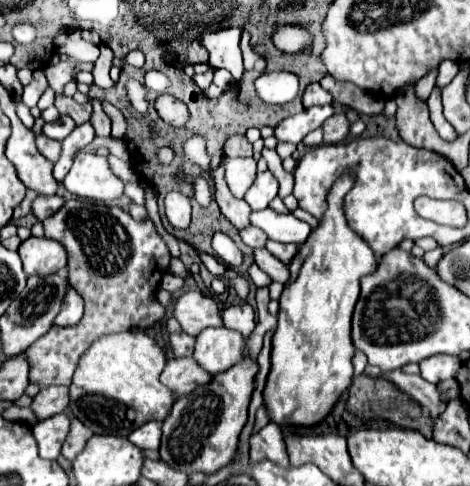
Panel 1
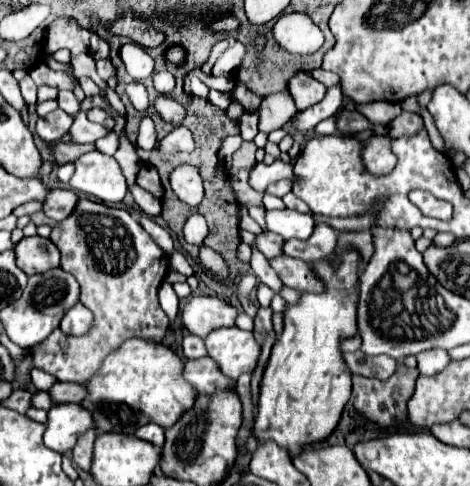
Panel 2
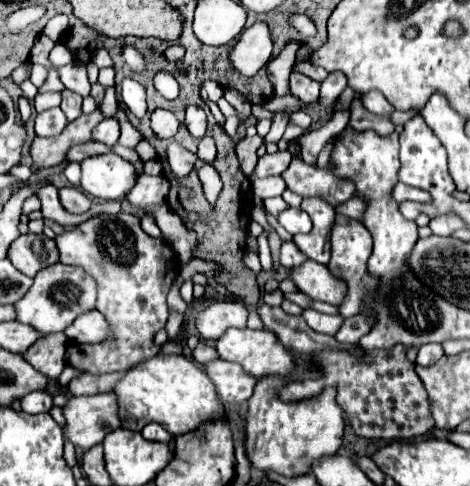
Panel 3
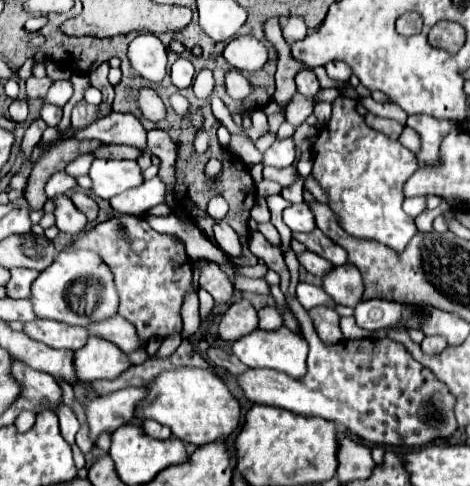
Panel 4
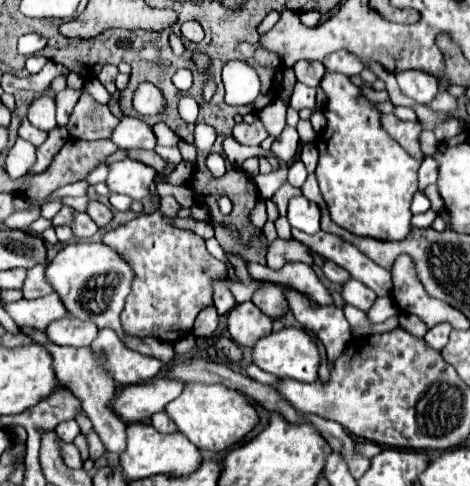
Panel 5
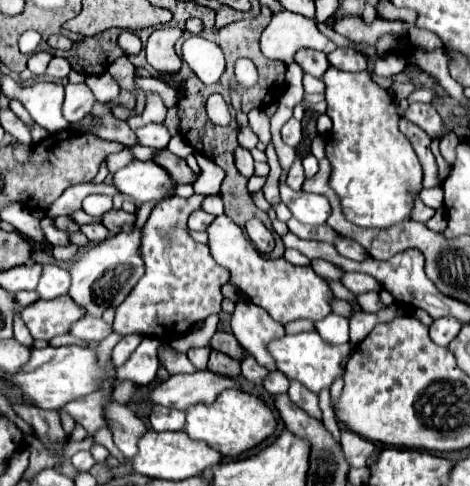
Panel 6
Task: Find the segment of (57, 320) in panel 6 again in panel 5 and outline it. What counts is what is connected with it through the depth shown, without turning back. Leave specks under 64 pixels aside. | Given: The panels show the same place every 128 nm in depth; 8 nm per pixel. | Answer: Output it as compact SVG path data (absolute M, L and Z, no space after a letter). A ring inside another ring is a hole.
M48 294L36 300L18 300L18 302L10 302L4 306L6 312L10 314L10 318L20 326L30 326L30 328L38 328L38 330L46 330L46 326L52 320L64 318L68 316L66 308L62 306L60 298L56 294Z

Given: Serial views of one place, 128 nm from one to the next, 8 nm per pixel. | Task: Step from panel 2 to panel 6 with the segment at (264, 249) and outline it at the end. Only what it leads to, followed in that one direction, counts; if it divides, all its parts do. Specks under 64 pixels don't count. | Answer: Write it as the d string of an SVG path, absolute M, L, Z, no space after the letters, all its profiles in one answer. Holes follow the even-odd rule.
M344 272L340 280L352 294L362 294L368 290L374 290L374 292L382 290L380 282L368 274L364 274L364 272Z

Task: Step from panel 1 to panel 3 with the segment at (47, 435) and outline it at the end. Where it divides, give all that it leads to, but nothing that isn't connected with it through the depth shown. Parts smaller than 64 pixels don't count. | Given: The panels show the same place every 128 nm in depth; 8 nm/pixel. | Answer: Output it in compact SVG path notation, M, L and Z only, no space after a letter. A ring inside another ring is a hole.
M114 394L96 396L70 396L62 406L64 440L70 440L76 448L92 448L100 444L104 436L120 426L118 406Z

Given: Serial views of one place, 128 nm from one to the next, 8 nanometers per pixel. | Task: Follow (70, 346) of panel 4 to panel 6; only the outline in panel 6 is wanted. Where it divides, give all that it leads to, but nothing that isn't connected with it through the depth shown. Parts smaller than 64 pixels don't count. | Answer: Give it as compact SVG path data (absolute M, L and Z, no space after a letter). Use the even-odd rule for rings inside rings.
M84 316L70 328L72 336L80 340L96 340L96 342L104 340L110 332L112 332L112 326L108 326L102 318L92 318L92 316Z

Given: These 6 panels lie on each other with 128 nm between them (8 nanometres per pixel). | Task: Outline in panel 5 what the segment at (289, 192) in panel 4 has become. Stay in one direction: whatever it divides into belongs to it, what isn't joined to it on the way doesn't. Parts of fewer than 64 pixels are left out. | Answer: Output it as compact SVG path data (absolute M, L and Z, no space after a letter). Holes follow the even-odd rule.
M296 160L294 164L290 164L290 168L288 168L288 184L292 184L294 188L300 188L304 184L306 176L308 174L306 174L306 168L304 168L302 160Z

